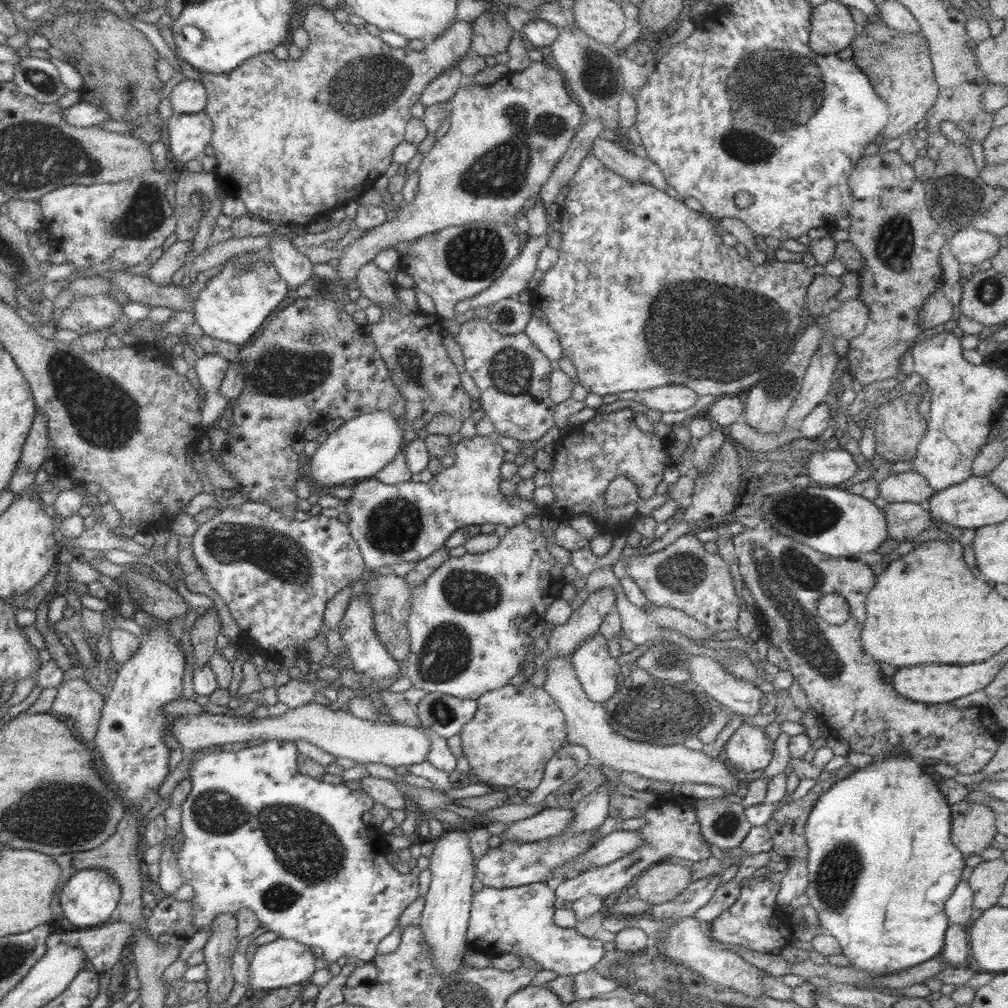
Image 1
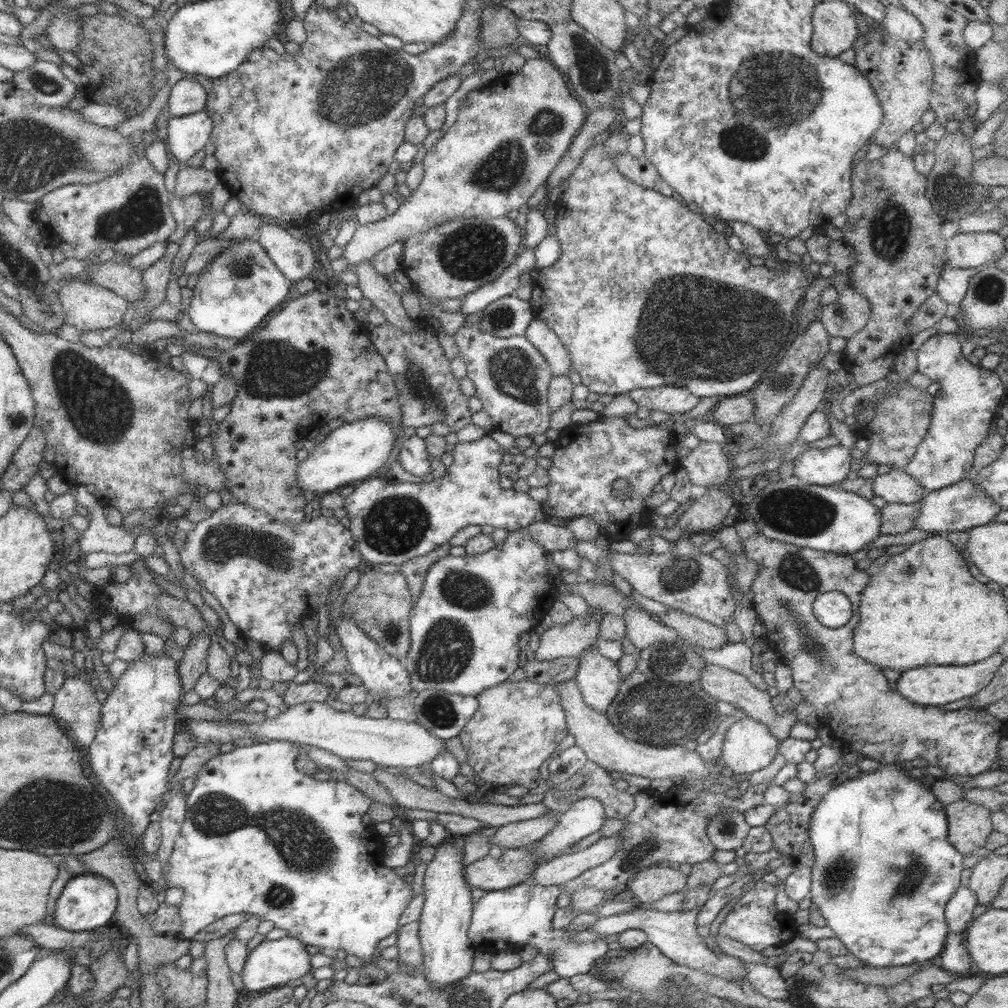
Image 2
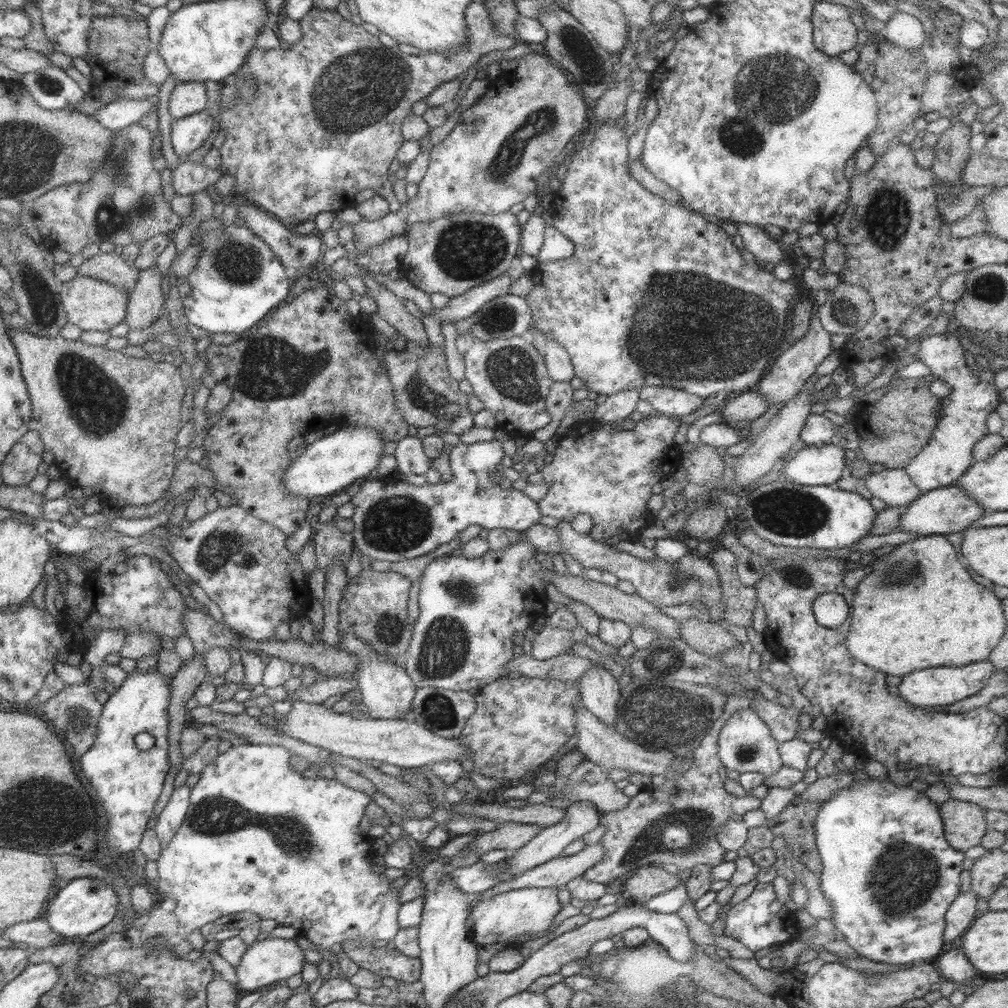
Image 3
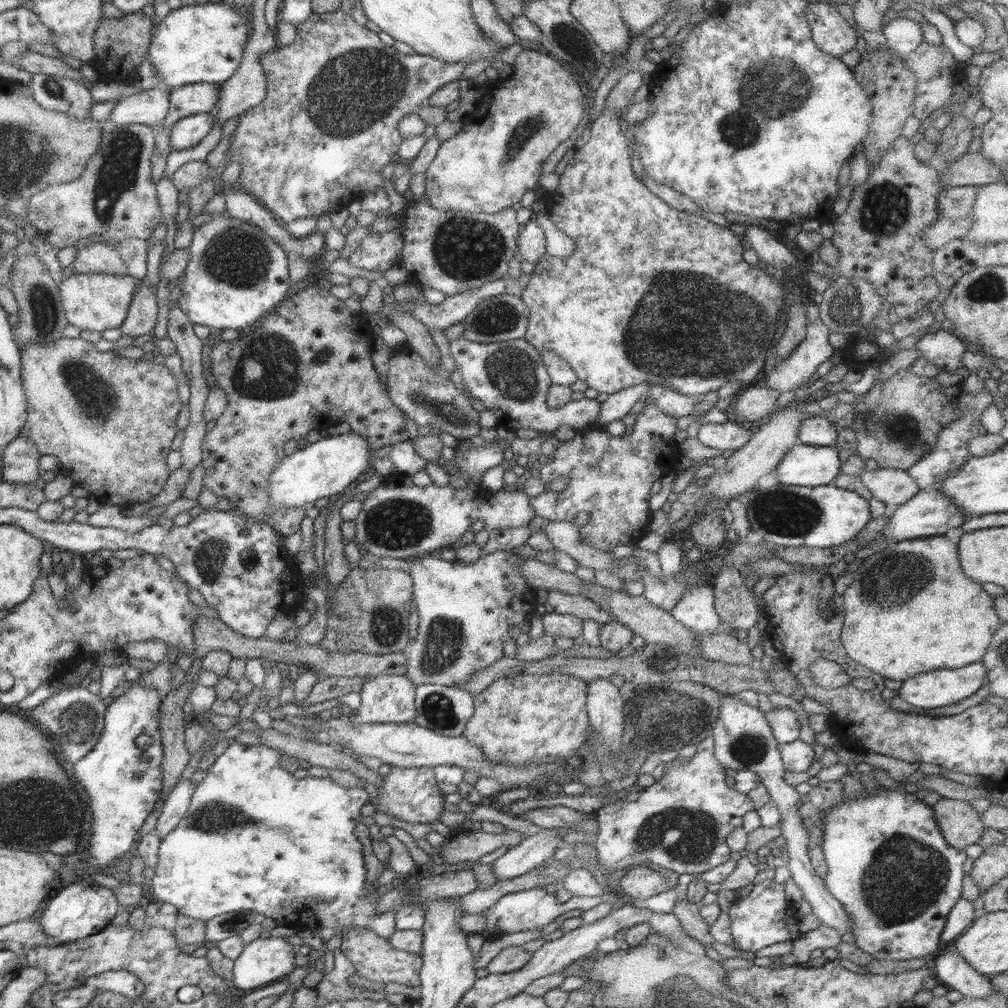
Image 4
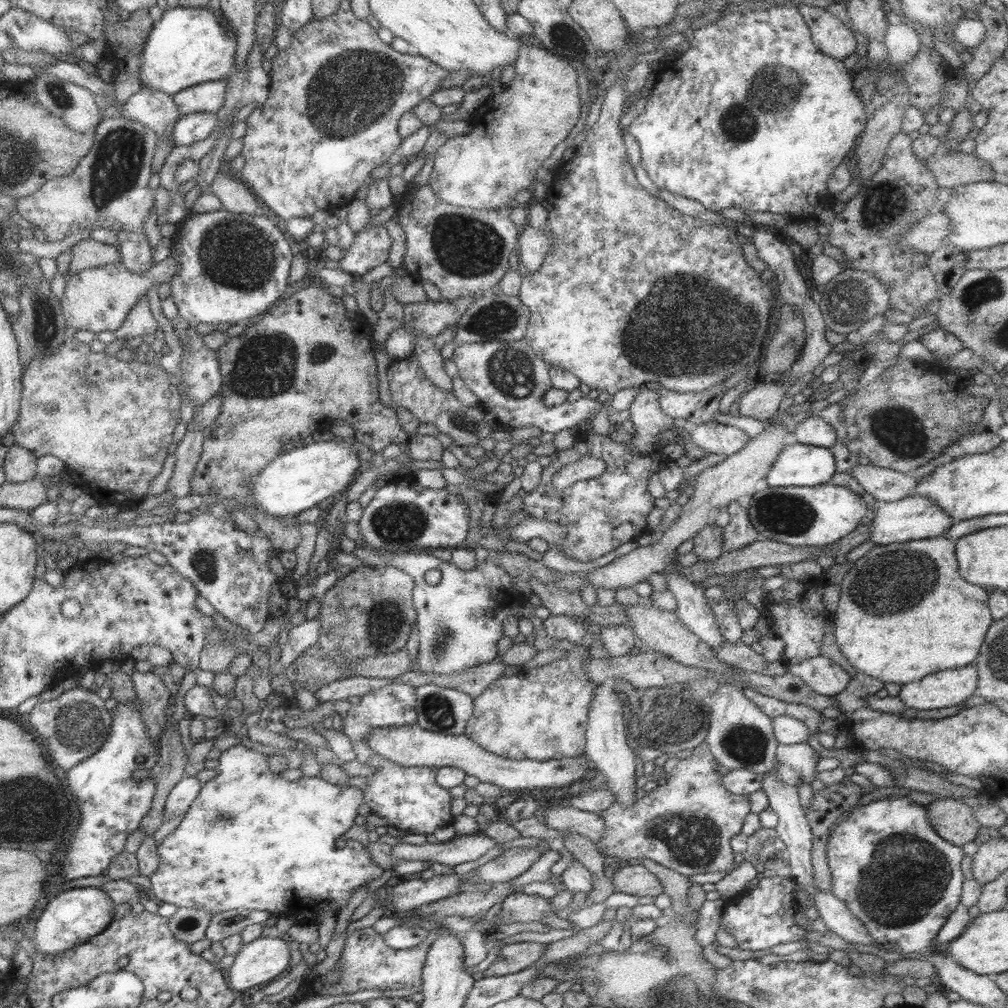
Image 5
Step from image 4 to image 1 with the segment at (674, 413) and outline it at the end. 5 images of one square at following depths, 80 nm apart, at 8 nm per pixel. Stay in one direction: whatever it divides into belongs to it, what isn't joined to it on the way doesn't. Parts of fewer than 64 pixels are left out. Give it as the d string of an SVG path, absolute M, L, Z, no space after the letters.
M664 385L643 391L628 391L615 394L617 399L631 400L648 410L660 413L680 412L693 407L699 397L685 386Z

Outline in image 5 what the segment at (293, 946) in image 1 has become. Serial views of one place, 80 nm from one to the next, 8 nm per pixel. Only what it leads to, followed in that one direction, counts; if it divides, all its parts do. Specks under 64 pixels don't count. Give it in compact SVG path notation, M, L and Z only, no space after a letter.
M281 935L259 937L242 945L225 973L227 986L239 993L248 988L271 982L290 966L290 950Z

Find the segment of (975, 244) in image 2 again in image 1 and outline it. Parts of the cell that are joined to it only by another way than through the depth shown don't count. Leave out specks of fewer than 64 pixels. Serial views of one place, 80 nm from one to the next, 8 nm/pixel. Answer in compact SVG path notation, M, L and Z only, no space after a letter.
M973 227L955 231L947 242L957 262L971 264L974 267L983 260L990 260L1000 247L998 236L975 230Z

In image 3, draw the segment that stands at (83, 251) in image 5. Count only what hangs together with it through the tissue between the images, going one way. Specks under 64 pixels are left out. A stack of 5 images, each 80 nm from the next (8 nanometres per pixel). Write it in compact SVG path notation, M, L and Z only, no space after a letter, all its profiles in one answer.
M101 253L85 259L76 269L79 276L99 278L111 286L124 288L127 295L134 289L138 279L138 270L129 266L115 253Z

